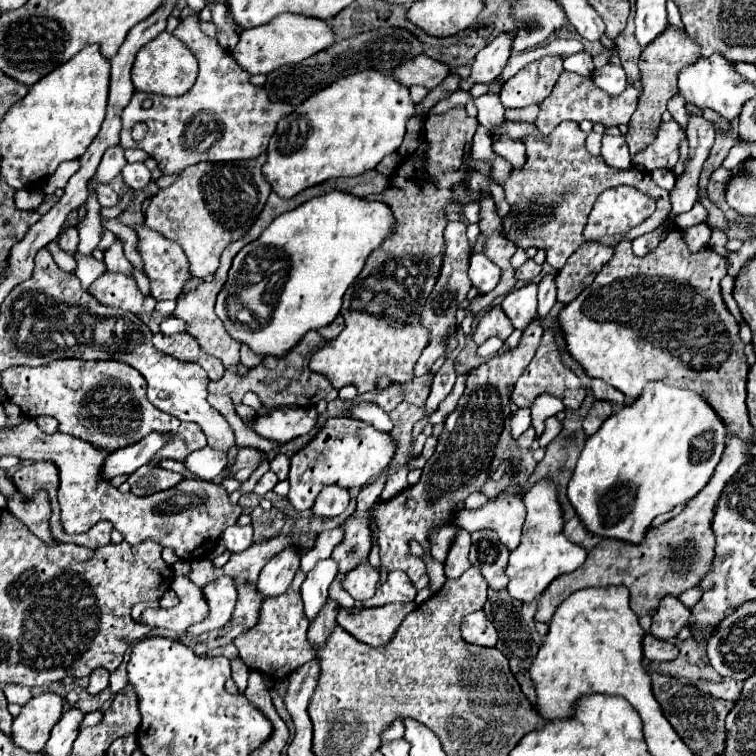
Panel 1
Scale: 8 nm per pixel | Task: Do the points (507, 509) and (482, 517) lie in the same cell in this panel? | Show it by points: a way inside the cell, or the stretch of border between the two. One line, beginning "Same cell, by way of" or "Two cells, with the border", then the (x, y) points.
Same cell, by way of (494, 513)

